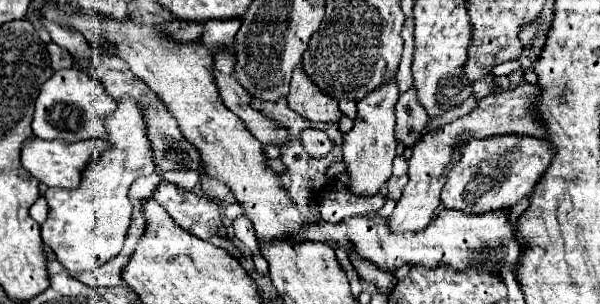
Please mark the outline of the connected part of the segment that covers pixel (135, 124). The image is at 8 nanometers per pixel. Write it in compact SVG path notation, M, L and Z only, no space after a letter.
M122 98L118 102L116 112L106 118L106 126L112 148L100 154L100 158L94 158L94 162L86 168L82 186L76 190L48 188L44 194L50 212L48 220L42 224L42 240L54 250L58 262L70 272L94 270L122 250L132 216L132 202L128 198L130 184L136 178L154 172L150 156L152 148L144 136L142 114L132 98Z

